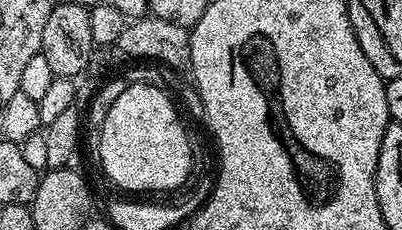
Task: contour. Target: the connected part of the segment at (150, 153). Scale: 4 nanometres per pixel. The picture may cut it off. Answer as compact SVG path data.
M131 82L128 90L116 98L112 110L108 110L96 148L107 178L116 187L127 188L130 194L144 194L148 188L176 185L186 176L186 144L191 139L164 89Z

